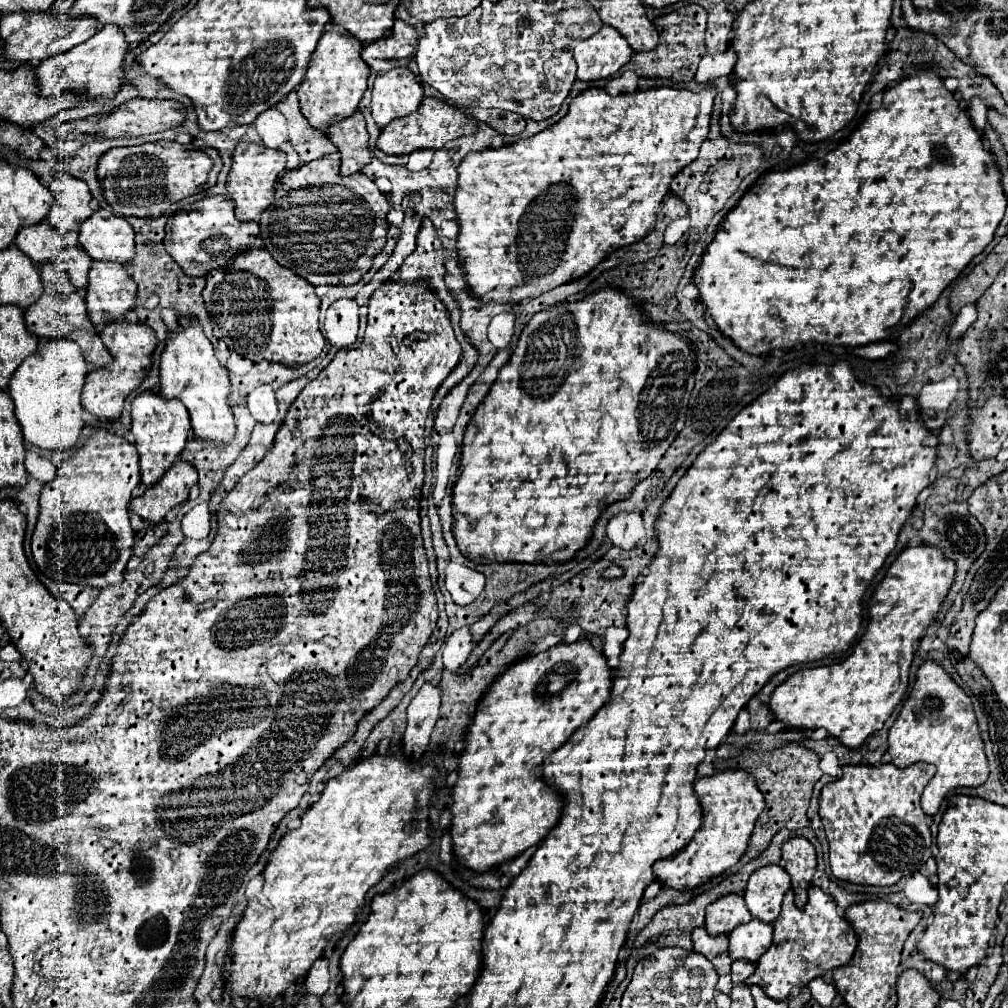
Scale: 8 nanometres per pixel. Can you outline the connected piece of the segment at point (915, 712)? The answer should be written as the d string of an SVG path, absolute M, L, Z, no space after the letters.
M934 661L920 665L916 683L888 731L888 753L896 767L906 767L918 761L936 765L936 775L922 793L922 809L926 815L938 811L946 793L958 787L978 787L988 779L984 741L976 725L972 701Z

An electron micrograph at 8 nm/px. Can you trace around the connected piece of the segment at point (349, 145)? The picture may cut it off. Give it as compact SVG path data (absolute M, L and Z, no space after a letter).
M360 109L352 113L352 117L346 117L344 121L332 125L332 129L328 129L328 135L342 155L342 175L358 173L366 163L370 163L372 153L368 149L366 123Z

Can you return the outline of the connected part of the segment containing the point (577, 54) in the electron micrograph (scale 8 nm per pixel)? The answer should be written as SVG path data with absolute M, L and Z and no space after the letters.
M608 27L602 29L584 41L580 41L574 49L574 59L578 65L576 77L582 81L596 81L614 75L620 67L624 67L632 57L630 45L624 37Z

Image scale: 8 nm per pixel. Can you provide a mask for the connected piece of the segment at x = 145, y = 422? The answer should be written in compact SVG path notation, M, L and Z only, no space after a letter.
M142 391L132 399L132 423L130 433L134 435L136 449L140 453L140 473L144 485L154 485L166 469L178 459L188 437L190 437L190 415L180 399L166 399L156 391Z

